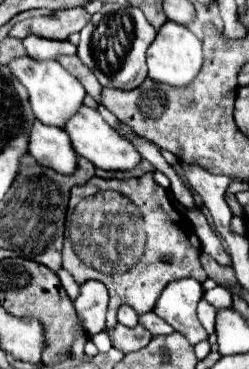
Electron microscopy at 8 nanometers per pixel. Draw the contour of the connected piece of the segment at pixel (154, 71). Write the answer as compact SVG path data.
M166 22L154 42L150 44L148 52L148 78L154 82L162 82L162 84L170 84L170 86L190 86L190 82L198 76L200 66L202 66L202 42L186 28L174 22Z

